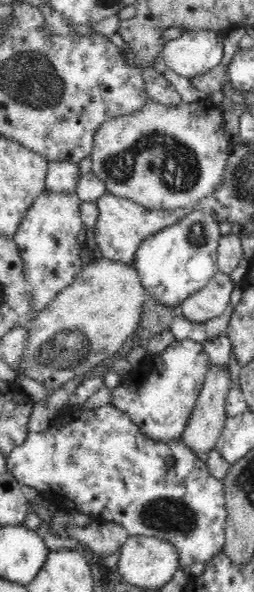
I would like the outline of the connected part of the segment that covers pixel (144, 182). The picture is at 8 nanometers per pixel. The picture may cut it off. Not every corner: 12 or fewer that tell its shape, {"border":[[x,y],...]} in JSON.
{"border":[[204,98],[107,119],[92,167],[148,209],[192,207],[228,163]]}

